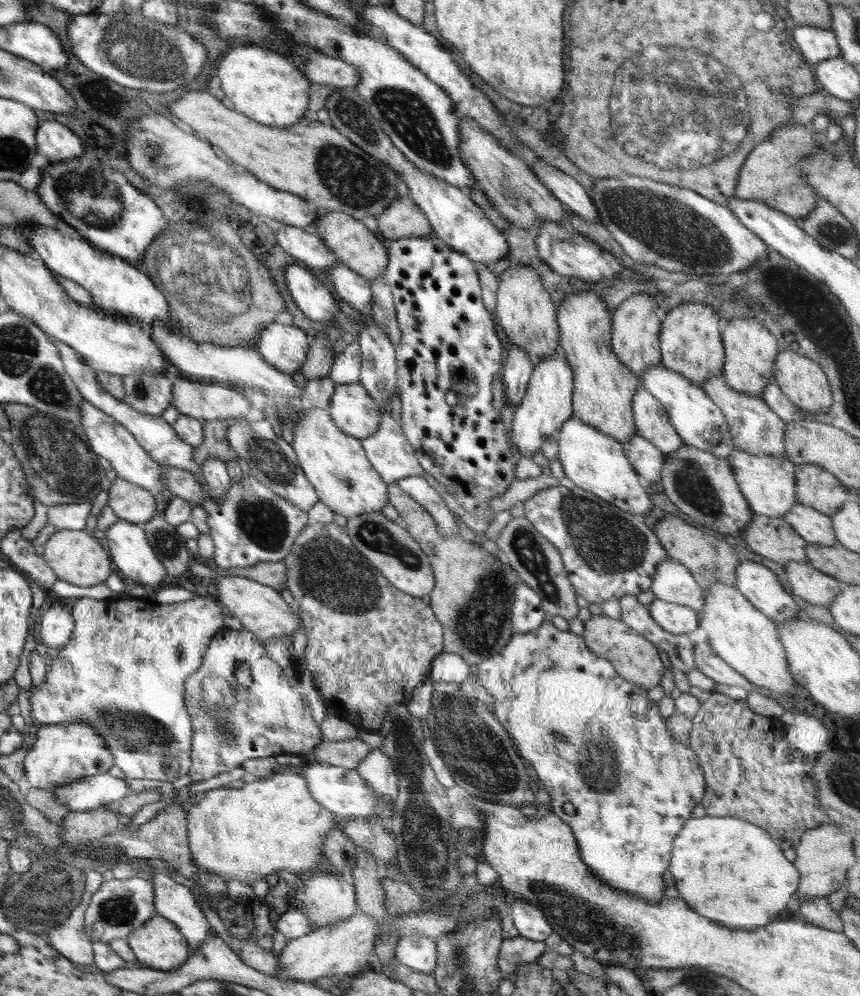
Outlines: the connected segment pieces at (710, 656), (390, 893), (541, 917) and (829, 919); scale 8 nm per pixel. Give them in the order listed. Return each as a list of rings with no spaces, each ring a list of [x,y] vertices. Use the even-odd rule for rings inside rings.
[[[706,641],[695,643],[693,655],[695,668],[716,683],[740,687],[749,694],[755,692],[750,682],[739,672],[736,672],[725,660],[722,660]]]
[[[383,878],[385,890],[384,906],[389,916],[402,916],[421,910],[425,903],[418,894],[403,879]]]
[[[524,900],[513,902],[509,914],[519,934],[530,940],[543,941],[553,933],[552,925],[546,920],[545,914],[537,907]]]
[[[812,897],[800,904],[800,914],[805,922],[814,926],[824,927],[841,933],[843,929],[842,919],[836,911],[830,907],[827,897]]]

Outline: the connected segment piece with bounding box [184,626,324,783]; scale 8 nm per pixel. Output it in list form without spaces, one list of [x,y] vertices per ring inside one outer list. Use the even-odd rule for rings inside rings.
[[[223,626],[212,637],[200,668],[187,679],[184,702],[193,732],[189,772],[194,783],[230,772],[251,758],[306,754],[324,740],[321,728],[313,721],[311,708],[303,701],[303,695],[290,686],[282,669],[266,654],[263,645],[247,629],[234,631]],[[240,665],[250,667],[252,685],[248,687],[234,683],[234,671]],[[208,676],[222,677],[235,685],[236,700],[230,710],[227,706],[220,706],[216,711],[205,711],[201,707],[200,685]]]

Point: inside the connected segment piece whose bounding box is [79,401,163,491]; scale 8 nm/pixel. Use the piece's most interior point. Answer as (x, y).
(112, 441)

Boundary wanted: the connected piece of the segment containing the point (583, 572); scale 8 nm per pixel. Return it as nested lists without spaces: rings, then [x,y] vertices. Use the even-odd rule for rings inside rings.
[[[562,485],[537,491],[521,504],[524,518],[558,548],[568,581],[578,596],[601,605],[606,600],[651,590],[656,567],[667,554],[654,530],[646,525],[644,515],[624,512],[589,490],[570,490]]]

